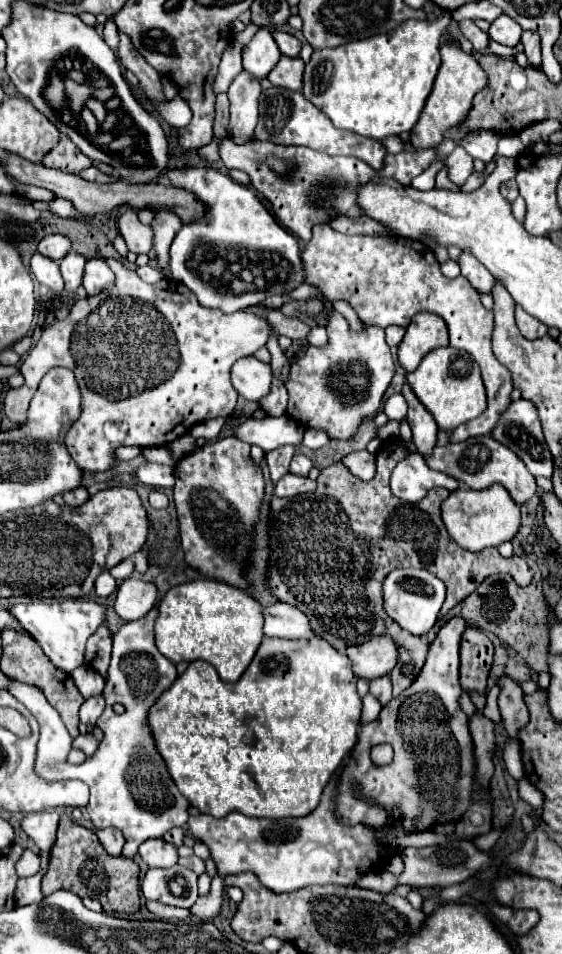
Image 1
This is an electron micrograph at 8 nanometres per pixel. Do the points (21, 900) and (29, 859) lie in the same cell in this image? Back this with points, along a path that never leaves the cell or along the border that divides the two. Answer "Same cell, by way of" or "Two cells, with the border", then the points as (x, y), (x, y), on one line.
Two cells, with the border (19, 878), (27, 878), (34, 876), (35, 874), (38, 874), (41, 868), (41, 858), (38, 852)

